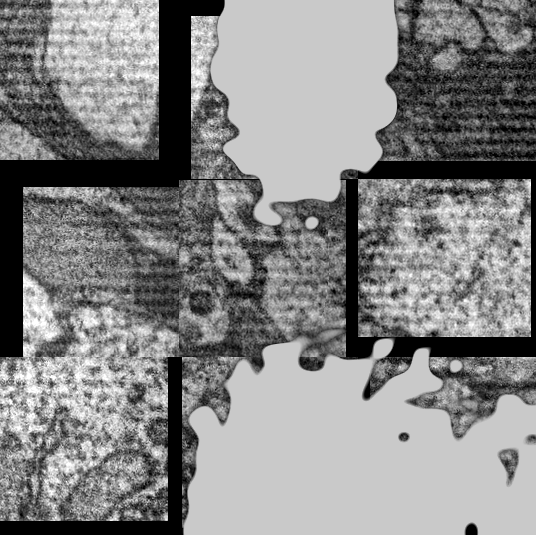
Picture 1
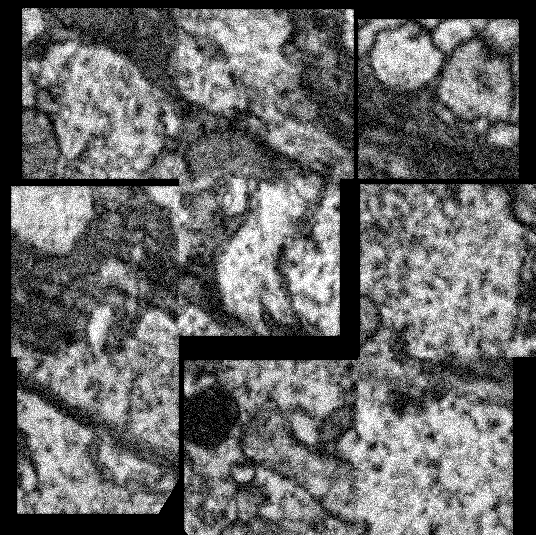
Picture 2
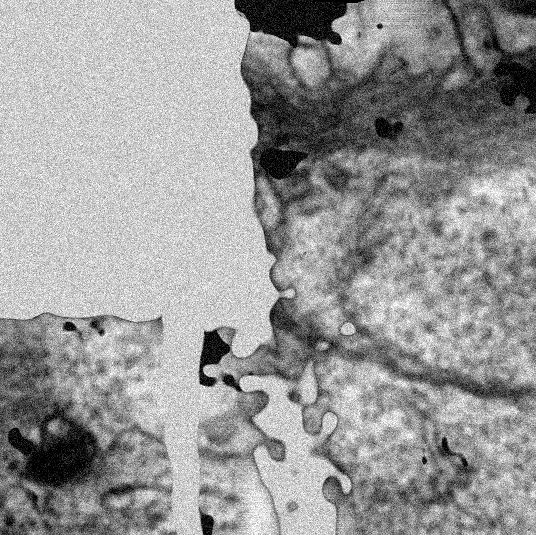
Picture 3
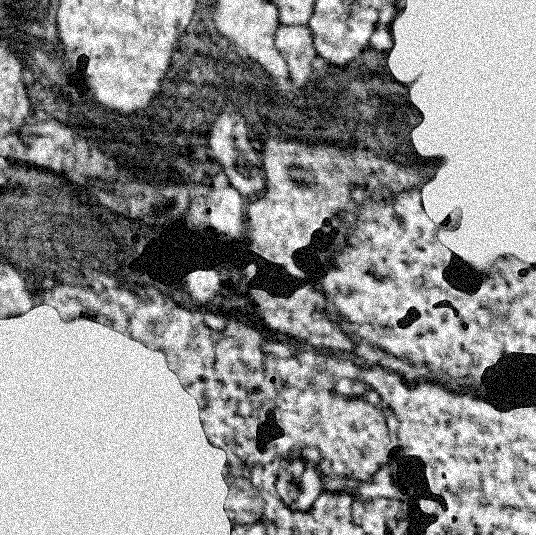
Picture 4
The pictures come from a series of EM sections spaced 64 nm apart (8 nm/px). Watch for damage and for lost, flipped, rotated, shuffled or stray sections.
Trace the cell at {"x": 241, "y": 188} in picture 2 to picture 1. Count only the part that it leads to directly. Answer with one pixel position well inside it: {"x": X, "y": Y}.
{"x": 230, "y": 255}

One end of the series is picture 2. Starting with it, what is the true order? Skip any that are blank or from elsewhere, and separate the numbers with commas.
2, 3, 4, 1

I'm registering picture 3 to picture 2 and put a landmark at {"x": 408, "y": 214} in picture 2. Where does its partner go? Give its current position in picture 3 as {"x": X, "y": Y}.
{"x": 286, "y": 369}

